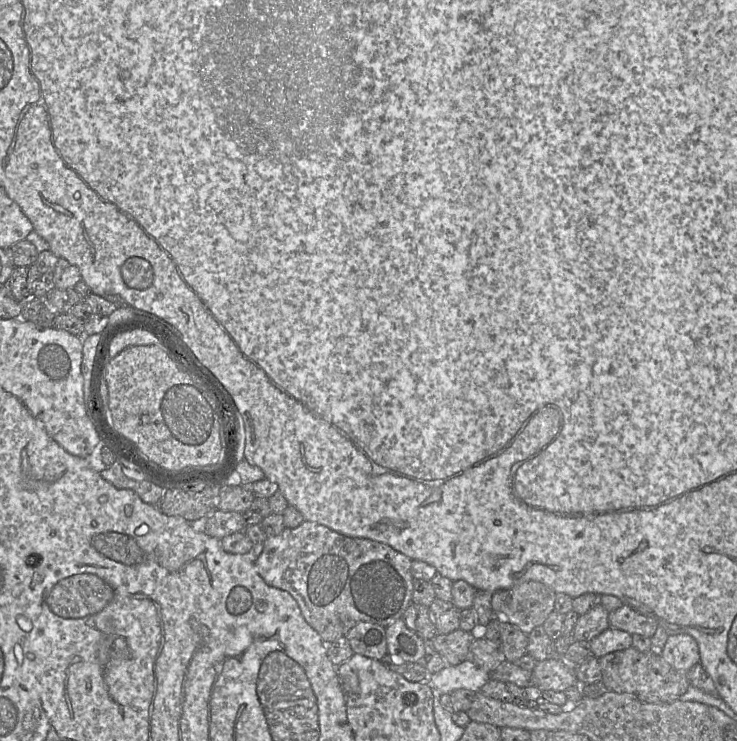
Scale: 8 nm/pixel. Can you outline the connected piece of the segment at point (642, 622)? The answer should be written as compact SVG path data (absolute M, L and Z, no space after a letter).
M623 604L620 608L609 612L609 625L612 628L648 638L651 638L658 628L658 624L653 619L627 604Z

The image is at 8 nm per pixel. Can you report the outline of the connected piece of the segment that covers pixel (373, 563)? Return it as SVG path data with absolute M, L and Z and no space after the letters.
M304 520L296 528L285 527L279 535L268 536L254 565L268 585L293 596L306 622L327 645L345 637L360 622L386 628L403 618L413 603L411 562L387 544L345 536Z

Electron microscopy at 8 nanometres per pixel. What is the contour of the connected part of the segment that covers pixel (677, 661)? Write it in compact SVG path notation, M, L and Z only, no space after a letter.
M669 634L659 652L672 667L686 673L700 662L698 643L688 634Z

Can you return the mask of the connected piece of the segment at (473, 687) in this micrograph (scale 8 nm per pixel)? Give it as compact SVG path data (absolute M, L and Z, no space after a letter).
M470 658L457 665L447 665L437 673L429 674L432 691L450 694L458 689L480 692L490 679L490 673L479 668Z

